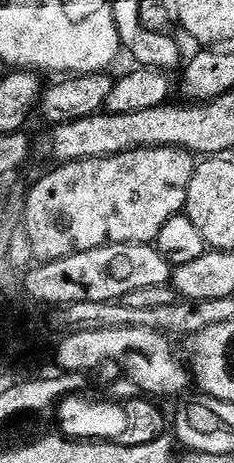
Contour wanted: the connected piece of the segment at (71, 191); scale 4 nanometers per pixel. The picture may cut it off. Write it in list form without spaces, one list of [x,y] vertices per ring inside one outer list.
[[[133,148],[123,154],[114,156],[104,156],[98,160],[76,160],[70,164],[58,163],[54,172],[49,172],[37,185],[28,189],[28,196],[23,205],[25,212],[24,235],[29,237],[31,250],[38,261],[48,262],[58,260],[64,256],[70,256],[83,250],[95,250],[104,244],[153,244],[157,240],[157,235],[171,218],[182,215],[187,202],[187,190],[191,186],[191,178],[195,167],[194,153],[186,152],[184,148]]]

